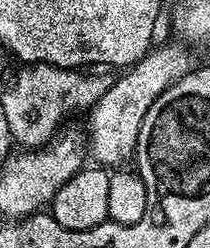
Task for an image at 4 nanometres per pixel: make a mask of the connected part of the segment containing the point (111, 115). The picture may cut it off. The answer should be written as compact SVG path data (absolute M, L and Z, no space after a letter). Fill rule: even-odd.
M159 48L147 53L134 66L128 67L123 76L114 81L107 93L102 94L95 104L90 105L87 116L87 140L91 143L91 156L96 165L119 166L122 160L130 161L135 155L137 134L141 122L153 106L153 102L173 82L192 71L193 63L181 48ZM91 112L91 113L90 113ZM115 164L115 165L111 165Z

